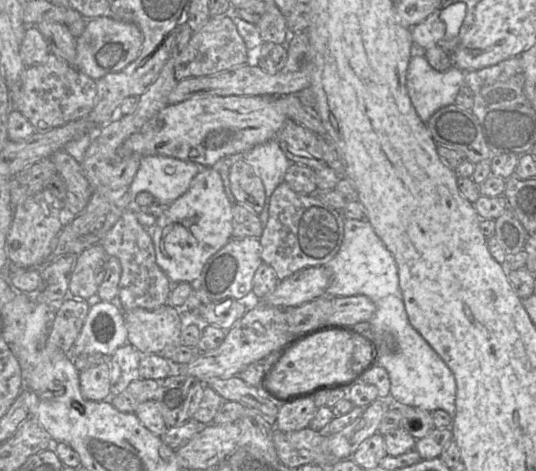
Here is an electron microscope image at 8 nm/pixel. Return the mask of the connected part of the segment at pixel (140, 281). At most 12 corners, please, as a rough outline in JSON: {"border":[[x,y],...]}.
{"border":[[126,210],[101,241],[121,264],[120,309],[156,309],[173,284]]}

